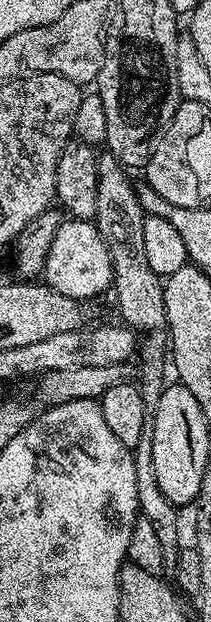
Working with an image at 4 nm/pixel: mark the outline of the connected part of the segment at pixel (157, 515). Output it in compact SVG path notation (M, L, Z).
M108 149L103 150L98 157L98 184L96 185L96 213L93 217L93 224L98 228L100 237L104 237L104 245L108 245L108 257L112 261L112 273L114 282L112 284L112 295L118 298L118 311L122 314L121 322L125 326L137 329L139 332L150 331L140 339L140 359L142 364L136 367L136 383L144 397L143 430L140 439L133 448L134 464L136 465L136 491L139 507L139 514L148 521L152 529L155 530L159 540L160 549L163 550L164 565L166 570L172 571L178 560L178 554L182 548L180 541L180 527L178 525L179 510L170 503L164 493L160 492L160 487L156 482L156 473L152 464L152 438L155 429L155 409L154 406L164 397L164 389L175 386L178 383L178 374L173 358L168 354L168 335L163 328L166 327L166 310L164 309L164 293L162 292L163 280L156 273L152 273L152 265L148 261L144 250L144 221L146 212L143 211L138 200L138 190L135 183L130 181L131 172L123 167L121 161L115 157Z

